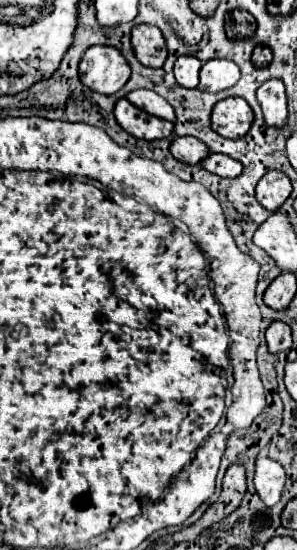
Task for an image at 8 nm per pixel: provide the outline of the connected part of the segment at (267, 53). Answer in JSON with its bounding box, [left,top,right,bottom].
[252,45,272,67]

